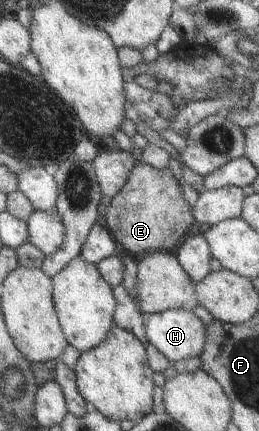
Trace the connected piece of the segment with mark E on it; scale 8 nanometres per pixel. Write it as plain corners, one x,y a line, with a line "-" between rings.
136,162
124,186
110,198
104,215
99,217
101,224
110,233
120,250
138,255
151,252
171,252
188,231
195,220
191,209
184,200
178,181
169,169
154,169

